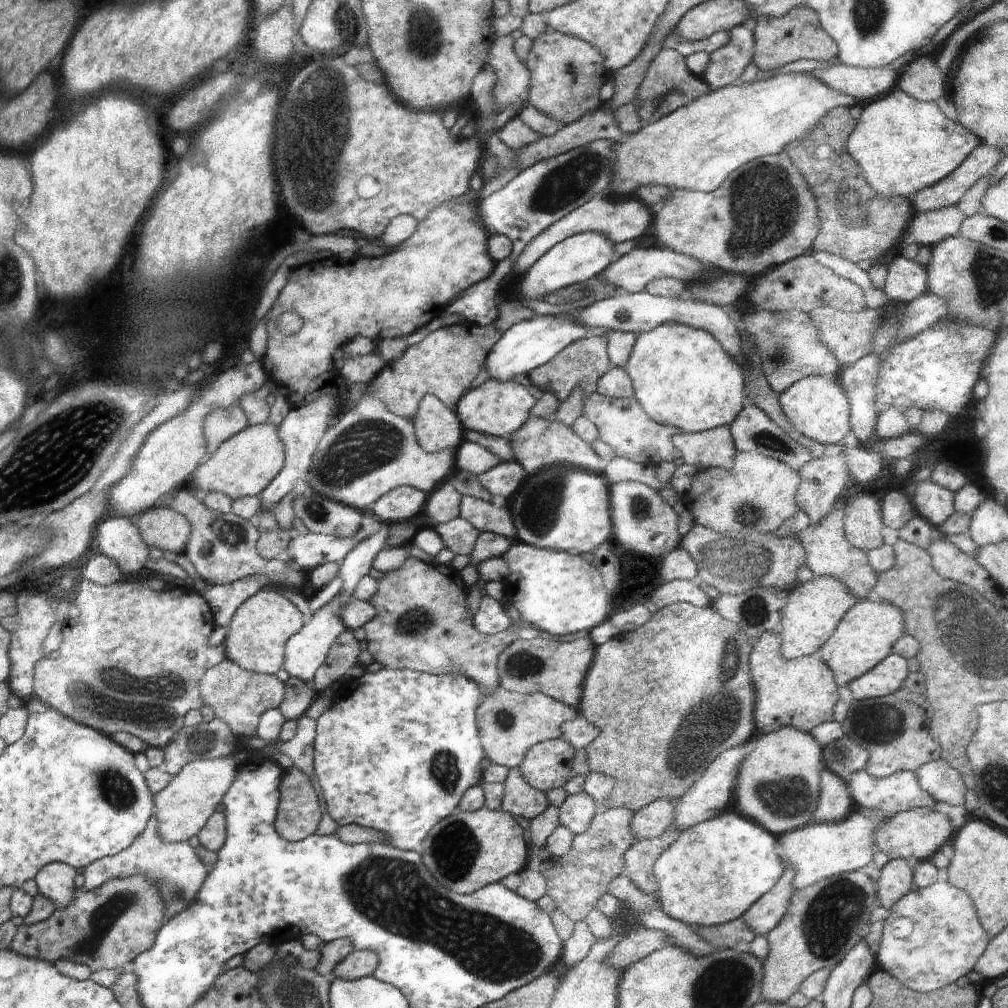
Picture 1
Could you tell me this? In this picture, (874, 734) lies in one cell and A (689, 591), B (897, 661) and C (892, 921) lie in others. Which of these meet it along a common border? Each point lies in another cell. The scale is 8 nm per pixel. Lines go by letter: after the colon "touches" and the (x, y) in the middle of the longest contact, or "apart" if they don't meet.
A: apart
B: touches (883, 695)
C: apart

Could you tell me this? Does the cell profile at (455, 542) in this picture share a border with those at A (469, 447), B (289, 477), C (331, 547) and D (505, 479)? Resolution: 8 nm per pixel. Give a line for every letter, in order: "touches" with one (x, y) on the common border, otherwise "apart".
A: apart
B: apart
C: apart
D: apart

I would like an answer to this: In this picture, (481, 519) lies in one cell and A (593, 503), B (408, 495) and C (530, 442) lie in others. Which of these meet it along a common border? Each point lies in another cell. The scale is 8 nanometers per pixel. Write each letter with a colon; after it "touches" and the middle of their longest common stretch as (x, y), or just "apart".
A: touches (513, 521)
B: apart
C: apart

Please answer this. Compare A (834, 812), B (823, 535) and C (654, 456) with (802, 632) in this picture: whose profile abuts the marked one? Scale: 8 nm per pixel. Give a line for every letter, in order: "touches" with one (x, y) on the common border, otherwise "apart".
A: apart
B: touches (840, 582)
C: apart

